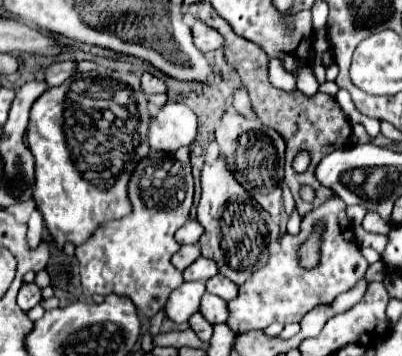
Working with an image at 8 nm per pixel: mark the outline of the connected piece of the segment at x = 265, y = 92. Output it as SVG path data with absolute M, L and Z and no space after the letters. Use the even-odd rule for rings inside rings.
M232 31L232 35L224 33L224 55L232 63L232 67L240 73L240 79L242 79L244 87L248 89L248 93L250 93L252 111L256 113L256 117L264 125L276 129L284 137L284 141L286 141L286 185L292 191L292 197L294 197L294 201L298 205L300 217L308 215L308 213L304 213L304 203L302 203L302 199L298 195L298 189L300 189L300 185L314 187L316 199L314 199L312 207L322 205L324 201L334 197L332 189L328 189L328 187L324 187L324 185L320 185L316 181L314 171L316 171L316 165L320 163L320 159L326 157L328 153L332 153L338 147L338 141L340 141L340 147L350 145L350 137L352 137L350 121L346 119L344 111L340 109L340 105L336 103L336 99L332 95L326 95L326 93L318 91L316 95L308 97L298 89L294 93L286 93L282 89L272 87L272 83L268 81L268 55L256 43L236 37L234 31ZM300 149L308 149L312 153L312 165L302 175L292 169L292 159Z

